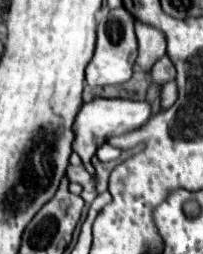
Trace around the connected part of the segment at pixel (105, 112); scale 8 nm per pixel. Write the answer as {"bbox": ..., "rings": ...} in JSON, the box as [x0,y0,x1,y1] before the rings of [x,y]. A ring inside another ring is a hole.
{"bbox":[72,97,150,169],"rings":[[[96,97],[90,103],[84,103],[78,111],[78,117],[74,121],[74,143],[72,149],[82,157],[86,169],[90,169],[90,157],[94,155],[94,151],[102,145],[102,141],[108,141],[108,137],[114,135],[122,135],[128,131],[138,129],[140,125],[144,125],[144,121],[150,117],[150,105],[146,101],[132,101],[132,99],[104,99],[104,97]]]}

